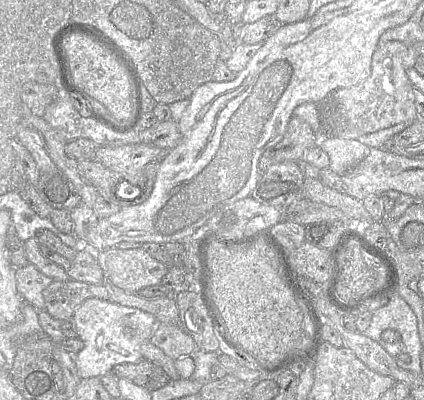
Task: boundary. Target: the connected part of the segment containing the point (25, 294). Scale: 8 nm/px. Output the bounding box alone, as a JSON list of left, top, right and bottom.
[16,264,54,311]

